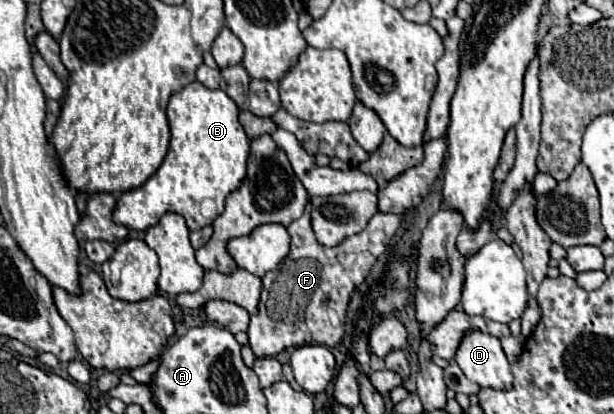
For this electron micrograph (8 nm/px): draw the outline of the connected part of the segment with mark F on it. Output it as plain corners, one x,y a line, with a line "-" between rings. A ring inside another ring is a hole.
307,206
305,214
287,226
287,232
291,234
291,252
275,270
263,276
259,314
251,316
247,330
249,346
255,356
275,356
285,348
311,342
335,346
343,338
345,310
355,286
365,280
403,220
405,214
377,212
363,232
345,238
337,248
327,248
317,244
313,236

